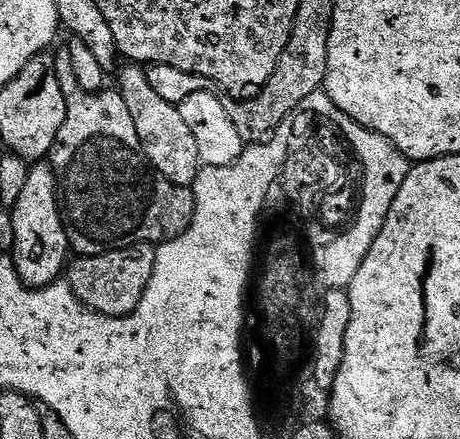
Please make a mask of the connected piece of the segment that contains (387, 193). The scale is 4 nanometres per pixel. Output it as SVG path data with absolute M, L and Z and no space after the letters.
M320 89L314 91L309 97L305 97L302 107L305 110L315 111L320 118L336 118L338 123L342 124L343 132L347 132L347 135L350 135L354 141L355 147L358 147L359 156L362 156L363 162L366 163L366 175L369 177L363 203L363 216L367 218L367 229L382 227L397 193L401 193L401 185L405 185L405 177L411 171L412 164L403 156L401 149L397 149L397 145L393 145L393 141L389 141L381 133L357 123L344 111L339 111L337 105L333 105L333 101L328 97L326 90Z

